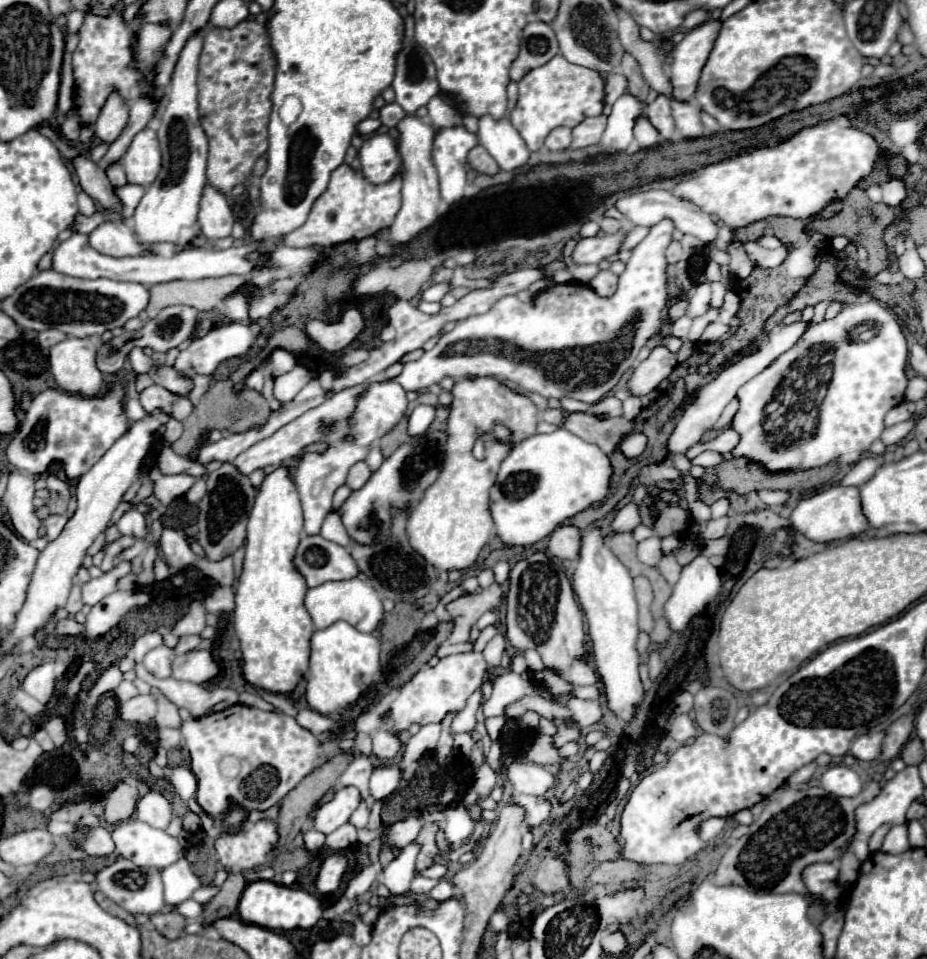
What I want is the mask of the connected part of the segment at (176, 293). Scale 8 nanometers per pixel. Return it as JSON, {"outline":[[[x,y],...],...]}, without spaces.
{"outline":[[[226,275],[226,277],[216,277],[216,279],[200,279],[200,281],[170,281],[170,283],[160,283],[150,287],[150,303],[148,303],[148,319],[154,319],[164,307],[168,305],[192,305],[196,311],[212,311],[220,305],[220,301],[224,301],[228,295],[236,293],[236,291],[246,291],[250,295],[250,299],[260,299],[264,295],[264,289],[258,289],[254,285],[250,285],[248,277],[240,277],[240,275]]]}

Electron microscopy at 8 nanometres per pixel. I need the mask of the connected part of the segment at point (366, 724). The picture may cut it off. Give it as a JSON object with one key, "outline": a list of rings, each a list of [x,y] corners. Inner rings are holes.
{"outline":[[[490,625],[490,627],[482,629],[480,637],[474,641],[474,651],[444,657],[444,659],[440,659],[440,663],[436,667],[424,665],[410,681],[406,681],[398,689],[392,689],[380,703],[376,703],[368,711],[360,713],[354,721],[356,723],[354,731],[356,733],[372,733],[376,729],[404,731],[412,723],[420,723],[420,725],[440,723],[448,713],[462,711],[466,705],[466,699],[474,693],[476,687],[480,687],[484,683],[482,677],[484,677],[484,671],[488,669],[488,665],[482,657],[482,649],[498,633],[500,633],[500,629],[496,625]],[[386,711],[390,711],[390,715],[386,719],[382,719],[382,715],[386,715]]]}

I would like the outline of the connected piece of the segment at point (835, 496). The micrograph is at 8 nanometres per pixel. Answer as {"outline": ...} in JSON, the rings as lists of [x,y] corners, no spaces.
{"outline":[[[840,485],[824,489],[808,499],[802,499],[798,503],[798,507],[792,511],[790,519],[792,519],[794,529],[798,529],[802,535],[806,535],[808,539],[818,541],[818,543],[854,537],[870,527],[868,519],[862,513],[858,487],[840,487]]]}

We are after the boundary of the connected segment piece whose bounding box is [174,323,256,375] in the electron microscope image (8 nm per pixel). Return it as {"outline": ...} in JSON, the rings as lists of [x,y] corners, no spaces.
{"outline":[[[244,323],[216,327],[208,335],[194,339],[184,351],[180,351],[174,369],[212,375],[222,361],[246,355],[254,341],[254,333]]]}

